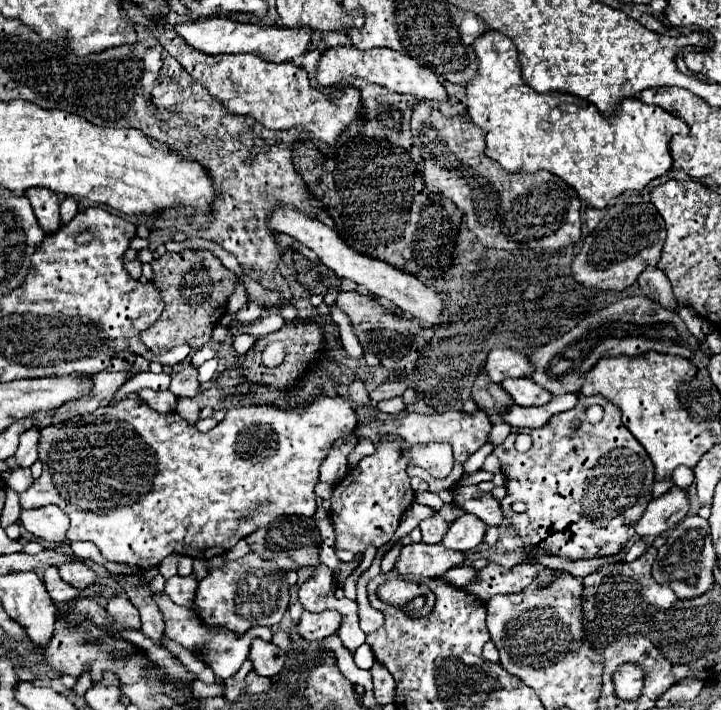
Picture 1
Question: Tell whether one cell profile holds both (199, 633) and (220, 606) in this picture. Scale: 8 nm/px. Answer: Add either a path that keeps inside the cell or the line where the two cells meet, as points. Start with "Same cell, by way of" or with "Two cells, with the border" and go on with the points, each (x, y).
Two cells, with the border (191, 608), (201, 618), (202, 623), (205, 623), (208, 627), (226, 628), (237, 636), (245, 635), (250, 629), (257, 626), (271, 628)

